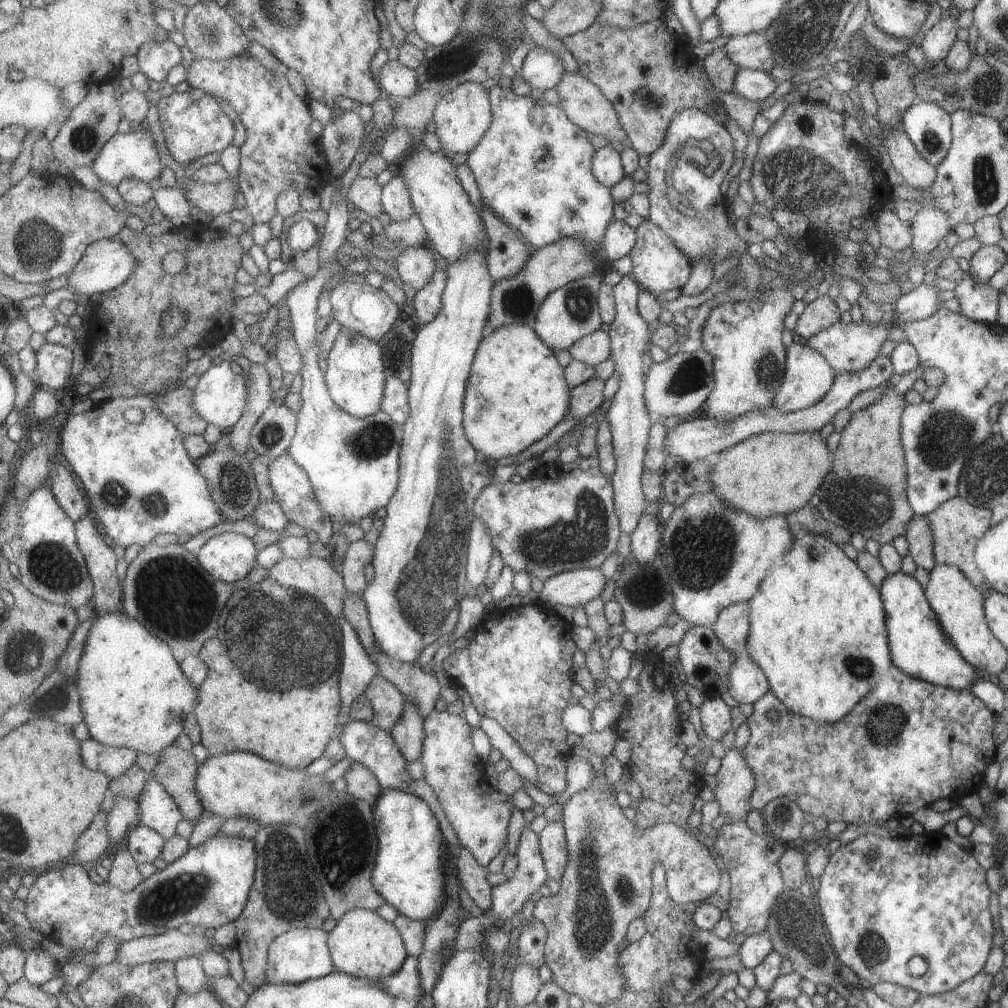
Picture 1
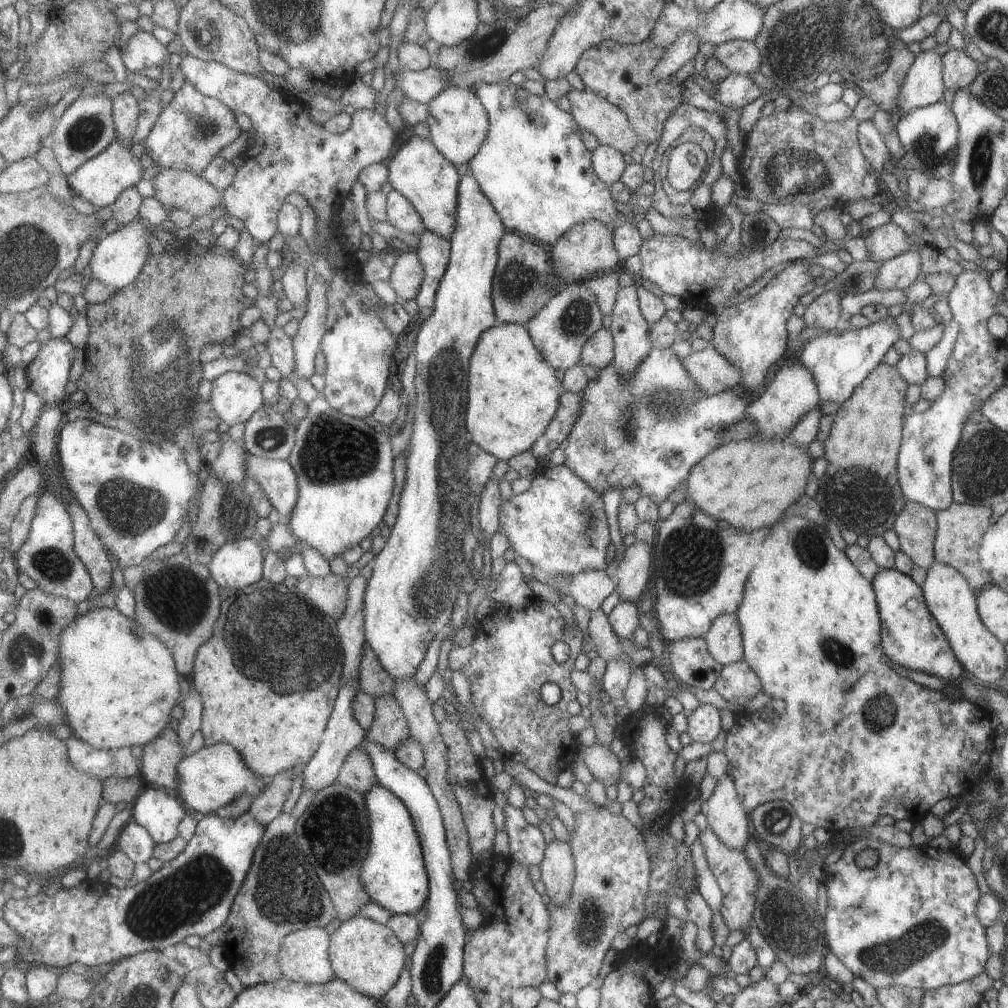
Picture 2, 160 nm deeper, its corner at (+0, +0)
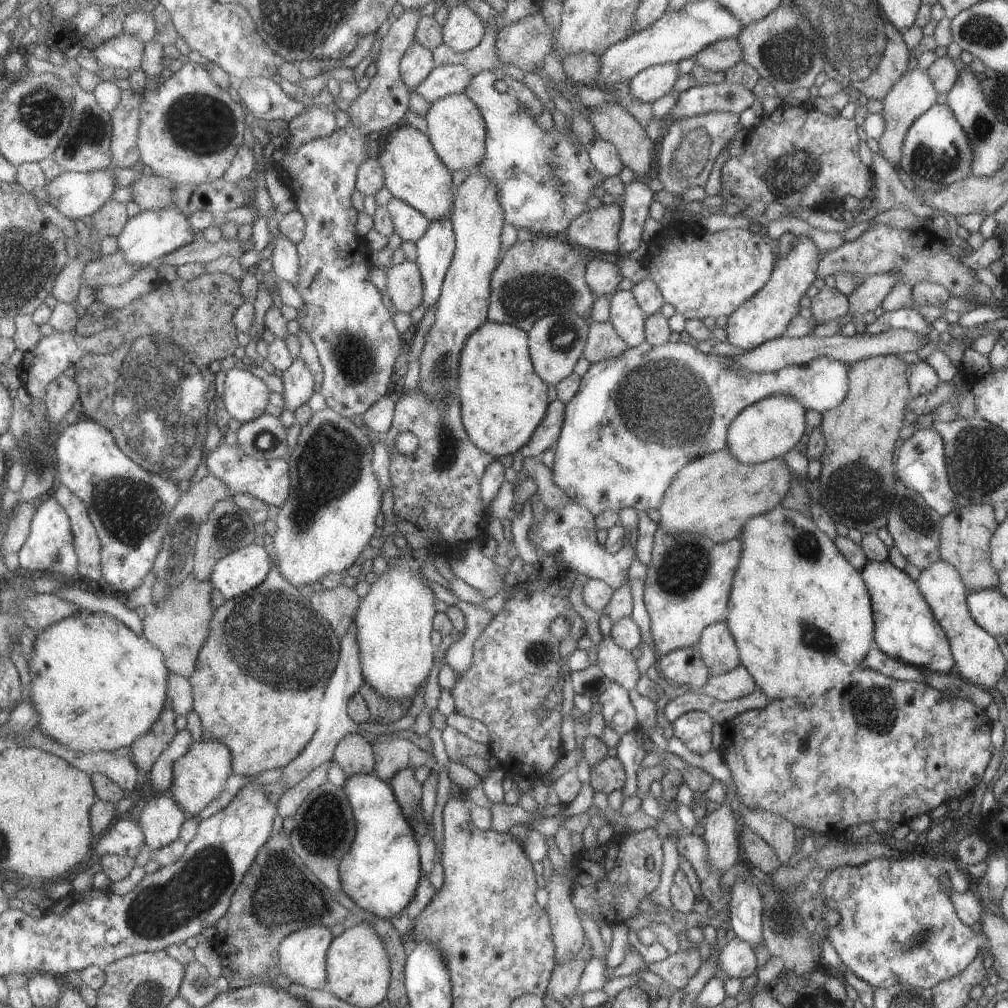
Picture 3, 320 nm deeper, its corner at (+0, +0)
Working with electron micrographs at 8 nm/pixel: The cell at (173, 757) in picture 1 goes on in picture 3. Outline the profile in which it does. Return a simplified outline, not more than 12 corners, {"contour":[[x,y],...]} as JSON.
{"contour":[[171,702],[151,732],[135,740],[131,758],[153,771],[179,733]]}

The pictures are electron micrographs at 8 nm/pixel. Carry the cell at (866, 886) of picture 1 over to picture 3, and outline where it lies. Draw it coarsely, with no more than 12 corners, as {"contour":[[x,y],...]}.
{"contour":[[928,850],[821,874],[827,939],[873,989],[930,990],[978,956]]}

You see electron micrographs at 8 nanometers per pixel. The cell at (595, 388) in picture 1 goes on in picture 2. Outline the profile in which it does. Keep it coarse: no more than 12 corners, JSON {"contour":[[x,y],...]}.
{"contour":[[564,391],[547,432],[531,448],[549,456],[579,418],[582,393]]}

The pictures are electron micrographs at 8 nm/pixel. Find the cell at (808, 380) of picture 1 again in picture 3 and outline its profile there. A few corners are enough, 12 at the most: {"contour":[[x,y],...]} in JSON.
{"contour":[[773,394],[733,418],[735,460],[783,457],[801,441],[805,408]]}

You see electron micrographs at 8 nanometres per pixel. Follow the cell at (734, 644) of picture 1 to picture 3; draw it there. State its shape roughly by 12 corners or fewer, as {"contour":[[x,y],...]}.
{"contour":[[725,622],[709,624],[695,647],[709,677],[740,666]]}

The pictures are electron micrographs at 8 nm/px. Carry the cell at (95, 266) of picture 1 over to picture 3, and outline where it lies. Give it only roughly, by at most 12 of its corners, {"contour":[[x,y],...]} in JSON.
{"contour":[[177,206],[141,210],[116,252],[144,267],[195,242]]}

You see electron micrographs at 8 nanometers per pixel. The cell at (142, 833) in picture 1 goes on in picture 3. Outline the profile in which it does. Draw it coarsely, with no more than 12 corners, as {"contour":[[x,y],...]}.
{"contour":[[119,820],[96,838],[105,854],[137,859],[146,835],[138,821]]}

